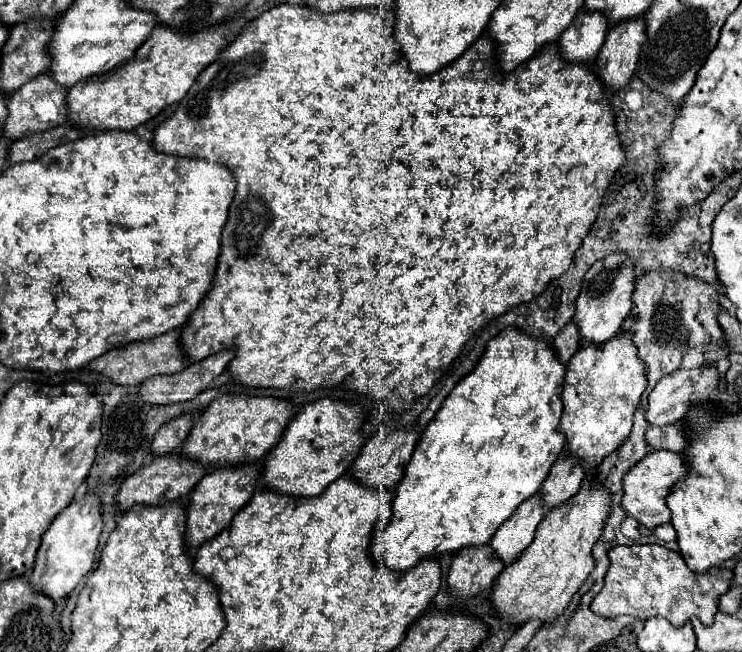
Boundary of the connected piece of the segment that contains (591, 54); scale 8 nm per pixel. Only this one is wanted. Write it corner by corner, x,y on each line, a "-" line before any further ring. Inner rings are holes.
580,11
558,41
562,57
572,63
592,63
604,45
608,29
610,25
606,25
606,17
600,13

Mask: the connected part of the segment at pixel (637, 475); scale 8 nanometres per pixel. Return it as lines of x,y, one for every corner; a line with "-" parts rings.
652,451
642,461
638,461
624,477
624,499
622,505
628,511
630,517
636,517
640,525
654,529
658,525
670,523
670,509
666,505
666,497
670,495
670,489
686,475
690,473
690,467
686,463
684,453
672,453
672,451

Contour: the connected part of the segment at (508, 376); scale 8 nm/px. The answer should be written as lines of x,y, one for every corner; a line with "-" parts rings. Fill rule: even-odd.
504,329
488,341
476,367
460,379
422,431
416,451
406,465
392,501
392,521
374,539
372,547
374,557
384,567
396,571
408,569
424,557
436,559
446,551
454,553
462,547
484,545
522,501
540,491
550,465
566,445
566,435
558,431
564,375
566,365
554,361
554,347
550,341
526,337
526,333
518,333
518,329

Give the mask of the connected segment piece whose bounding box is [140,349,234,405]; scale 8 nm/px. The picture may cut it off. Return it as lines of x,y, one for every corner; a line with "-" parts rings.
224,349
216,355
192,363
190,367
182,369
182,373
174,373
170,377
150,377
150,381
142,383
140,393
144,401
156,405
194,399
228,367
232,357
234,349

